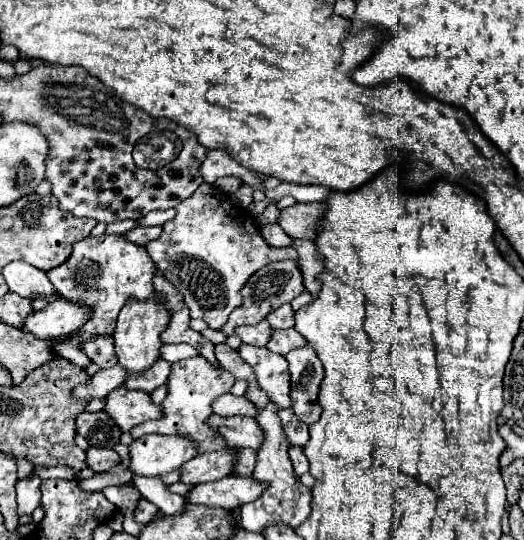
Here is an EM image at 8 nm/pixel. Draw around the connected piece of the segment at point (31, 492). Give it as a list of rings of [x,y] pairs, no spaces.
[[[31,474],[25,480],[17,482],[17,514],[33,514],[33,510],[39,506],[41,502],[41,490],[39,490],[41,478]]]

